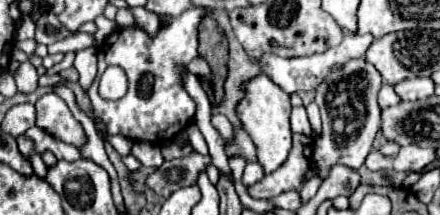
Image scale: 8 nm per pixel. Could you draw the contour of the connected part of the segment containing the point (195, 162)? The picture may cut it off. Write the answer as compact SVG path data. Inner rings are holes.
M191 152L189 156L163 162L163 166L149 176L147 184L164 199L168 199L179 188L195 184L199 174L205 172L209 164L211 164L209 154L203 156L199 152Z

